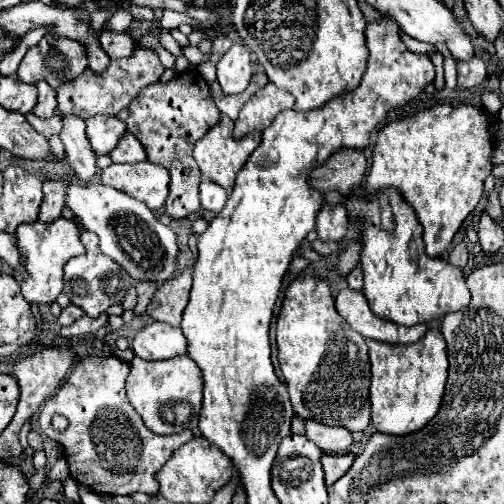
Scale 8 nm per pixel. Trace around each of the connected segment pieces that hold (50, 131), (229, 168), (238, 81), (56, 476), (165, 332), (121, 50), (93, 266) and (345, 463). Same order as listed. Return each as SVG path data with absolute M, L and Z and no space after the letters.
M27 114L27 120L39 134L43 134L47 138L61 134L61 130L63 130L63 116L61 114L53 114L51 118L39 118L35 114Z
M221 114L219 118L219 124L215 124L201 140L195 142L195 148L193 148L193 158L201 170L201 174L213 182L217 182L223 190L231 192L233 190L233 184L235 184L235 176L237 172L245 166L247 158L251 156L251 152L259 146L261 142L261 132L251 132L239 140L235 140L233 136L233 120L225 114Z
M233 44L217 62L217 82L225 94L239 94L249 86L253 68L249 52L243 44Z
M61 457L47 474L47 482L53 482L55 480L65 481L68 477L70 477L70 471L67 461L64 457Z
M153 322L135 334L131 348L143 360L167 360L187 354L187 338L181 328Z
M101 32L101 48L107 52L109 58L129 56L133 50L133 38L127 32Z
M83 232L81 242L85 246L83 256L75 256L65 264L65 288L63 292L69 296L71 304L79 306L87 316L97 318L103 314L109 306L119 304L119 300L125 296L125 292L131 288L131 280L127 280L127 274L115 264L113 260L107 260L99 252L99 238L93 232Z
M323 454L321 464L325 472L325 484L333 486L353 464L353 454Z

